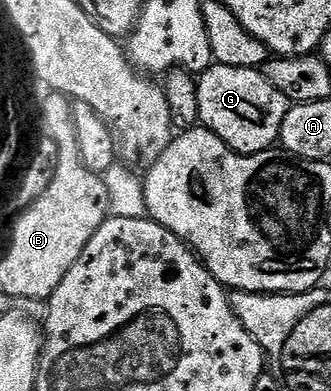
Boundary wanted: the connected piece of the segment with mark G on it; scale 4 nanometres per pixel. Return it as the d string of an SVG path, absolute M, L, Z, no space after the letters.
M213 64L199 75L196 86L196 110L200 113L199 125L205 130L214 132L230 149L239 154L257 154L263 150L273 149L277 145L282 120L286 120L286 112L290 105L288 98L259 69L234 68Z

